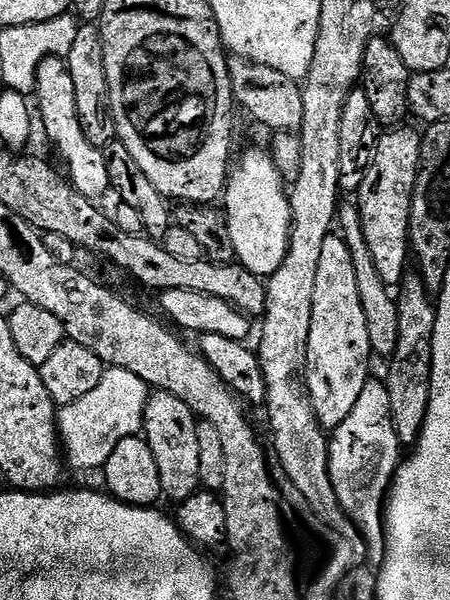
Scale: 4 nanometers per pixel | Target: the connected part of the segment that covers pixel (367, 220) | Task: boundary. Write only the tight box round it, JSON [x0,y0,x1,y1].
[355,127,422,287]

